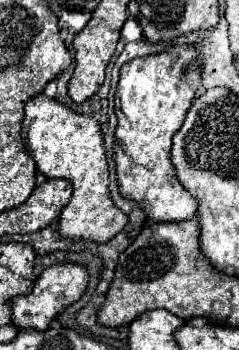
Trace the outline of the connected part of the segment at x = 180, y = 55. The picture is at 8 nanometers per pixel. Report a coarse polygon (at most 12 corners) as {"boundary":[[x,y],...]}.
{"boundary":[[188,44],[120,70],[118,184],[152,222],[196,200],[170,162],[202,80]]}

